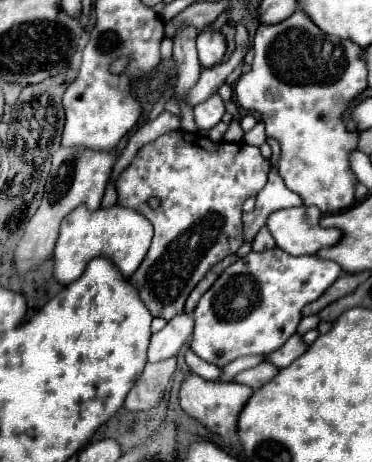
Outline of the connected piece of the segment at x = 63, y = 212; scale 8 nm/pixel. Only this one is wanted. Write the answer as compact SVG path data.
M60 146L52 154L52 168L46 180L42 204L38 212L32 216L30 224L26 226L26 232L16 248L14 264L20 274L26 274L28 270L40 266L52 254L56 238L58 238L60 222L64 220L64 216L68 216L82 202L86 202L88 210L96 210L100 206L114 162L116 162L116 152L90 152L88 148L62 148Z

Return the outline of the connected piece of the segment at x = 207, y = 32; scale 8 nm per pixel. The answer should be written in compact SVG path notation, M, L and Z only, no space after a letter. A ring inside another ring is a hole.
M204 28L196 40L198 46L198 58L204 68L212 68L222 62L226 54L226 40L220 32L214 32L210 28Z

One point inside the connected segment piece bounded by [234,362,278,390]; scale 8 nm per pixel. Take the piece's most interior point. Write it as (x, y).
(255, 377)

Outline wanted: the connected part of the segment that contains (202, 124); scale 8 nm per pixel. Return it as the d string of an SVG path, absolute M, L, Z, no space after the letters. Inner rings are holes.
M214 94L208 100L204 100L202 104L194 106L194 118L196 118L196 124L200 130L214 128L222 120L224 114L226 114L226 106L218 94Z

